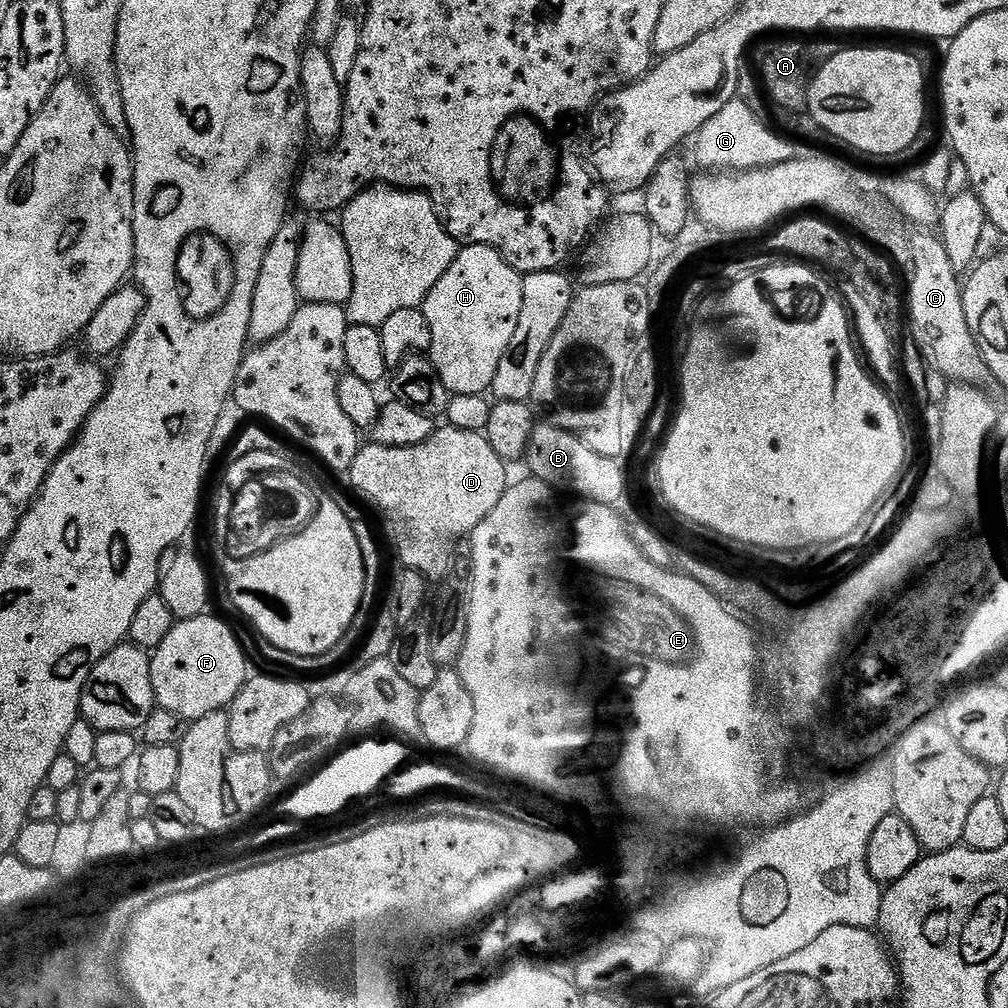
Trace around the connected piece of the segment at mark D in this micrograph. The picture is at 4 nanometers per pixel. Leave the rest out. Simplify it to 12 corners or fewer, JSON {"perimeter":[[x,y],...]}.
{"perimeter":[[483,432],[371,442],[346,473],[403,567],[448,579],[510,487]]}

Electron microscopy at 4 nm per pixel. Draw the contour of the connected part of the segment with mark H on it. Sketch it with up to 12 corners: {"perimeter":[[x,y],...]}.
{"perimeter":[[469,244],[425,298],[430,359],[482,396],[522,314],[524,276]]}

